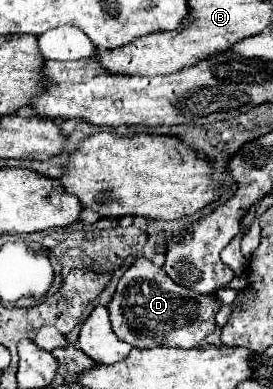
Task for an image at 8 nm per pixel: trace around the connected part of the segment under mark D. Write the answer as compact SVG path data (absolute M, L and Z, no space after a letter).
M136 257L120 277L114 297L108 303L112 329L118 339L132 347L196 347L216 329L216 313L222 301L216 293L202 295L174 283L166 271L146 257Z

